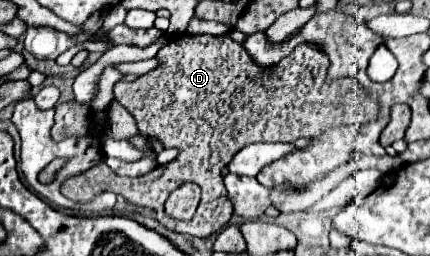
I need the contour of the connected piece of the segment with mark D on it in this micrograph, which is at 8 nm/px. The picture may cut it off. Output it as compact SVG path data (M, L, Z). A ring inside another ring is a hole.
M174 35L156 55L158 67L138 77L136 81L118 81L114 85L114 97L132 113L138 123L140 135L154 137L162 143L164 149L178 149L178 157L166 165L158 165L150 173L142 177L120 177L102 161L96 167L72 175L62 183L62 193L72 201L90 201L96 193L108 189L118 195L124 195L130 203L152 207L156 211L156 219L174 229L178 233L190 233L196 237L208 237L212 233L222 231L233 214L233 205L227 197L222 169L232 161L232 157L246 145L257 142L289 142L293 143L300 137L316 139L332 127L362 123L376 115L376 105L370 107L364 89L358 87L354 79L334 79L328 81L330 59L328 53L314 43L300 43L296 49L278 61L274 67L258 67L252 57L246 53L242 43L236 43L228 35ZM184 181L194 181L202 189L202 199L196 213L190 221L178 221L164 213L164 203L172 189L176 189Z

